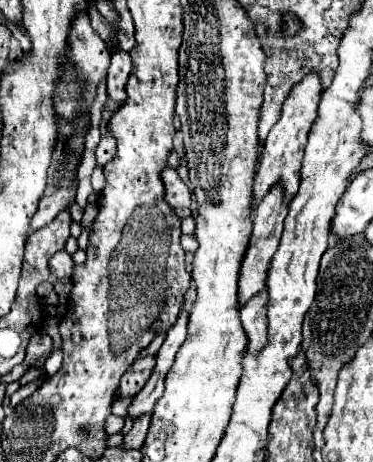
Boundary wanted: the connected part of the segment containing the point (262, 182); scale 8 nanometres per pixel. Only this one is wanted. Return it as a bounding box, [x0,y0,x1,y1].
[254,73,322,203]

